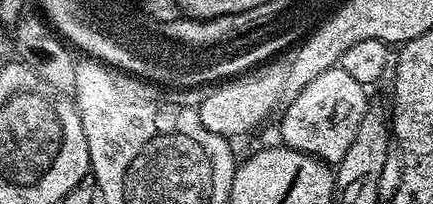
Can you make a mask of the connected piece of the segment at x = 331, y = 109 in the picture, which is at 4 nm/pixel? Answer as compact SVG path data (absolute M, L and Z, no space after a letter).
M340 68L325 70L317 74L311 82L302 87L301 92L293 95L286 106L286 115L282 118L282 138L281 141L294 150L299 150L305 154L310 154L313 158L321 158L327 164L337 164L352 144L353 137L356 136L357 125L360 124L361 117L366 112L368 105L367 87L360 85L348 72Z

